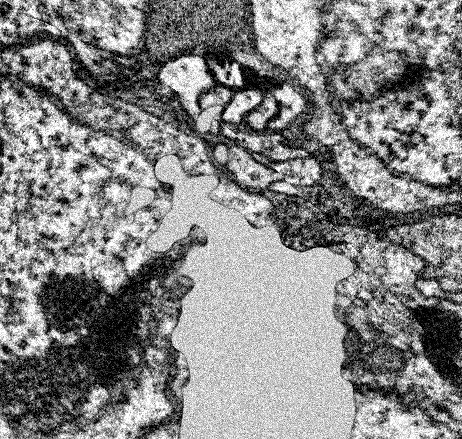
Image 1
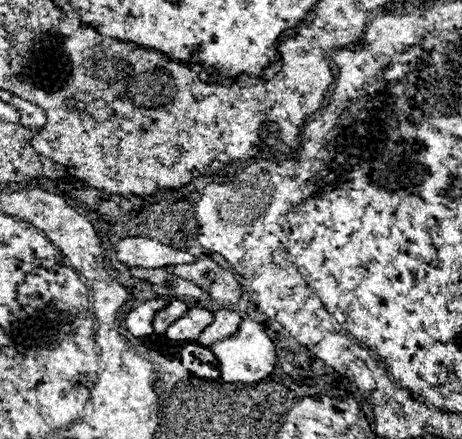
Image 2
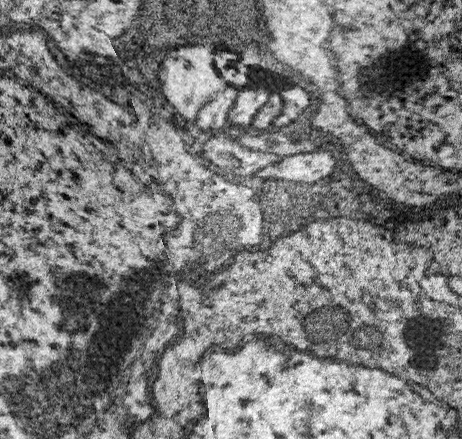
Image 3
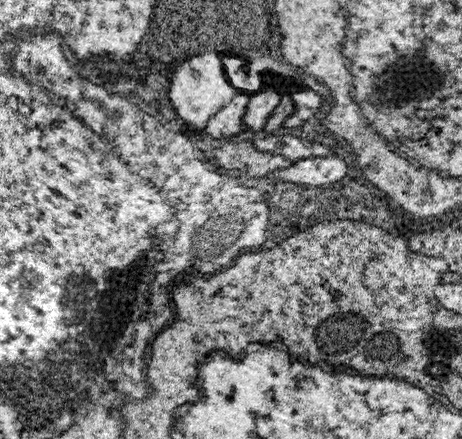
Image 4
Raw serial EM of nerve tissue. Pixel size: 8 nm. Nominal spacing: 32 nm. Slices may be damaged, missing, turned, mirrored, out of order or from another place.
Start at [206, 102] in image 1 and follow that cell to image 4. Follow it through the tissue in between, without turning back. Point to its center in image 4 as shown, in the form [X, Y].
[228, 121]

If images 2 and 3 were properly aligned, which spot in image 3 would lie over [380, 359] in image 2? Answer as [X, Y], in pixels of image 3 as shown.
[58, 112]

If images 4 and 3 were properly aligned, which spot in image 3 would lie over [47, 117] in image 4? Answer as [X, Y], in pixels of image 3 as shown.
[53, 121]

